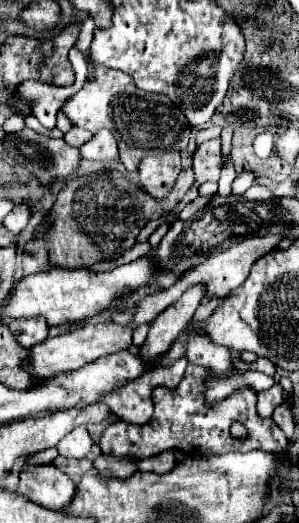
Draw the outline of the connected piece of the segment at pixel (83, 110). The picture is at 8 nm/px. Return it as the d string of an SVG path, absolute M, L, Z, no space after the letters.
M93 63L93 77L71 95L59 109L75 127L87 131L109 129L117 139L119 159L129 173L137 171L137 165L147 155L159 155L165 151L165 139L189 139L189 127L185 115L165 97L157 93L147 93L135 87L131 75L115 69L107 69L101 63Z

